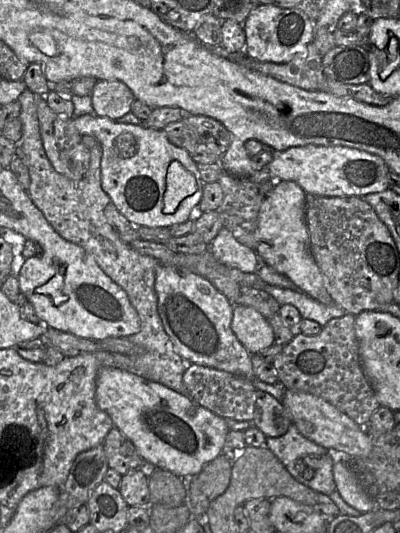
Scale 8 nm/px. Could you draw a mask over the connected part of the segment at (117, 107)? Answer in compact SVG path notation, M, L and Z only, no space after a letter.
M117 80L97 81L90 96L94 114L112 120L129 113L136 100L130 88Z

